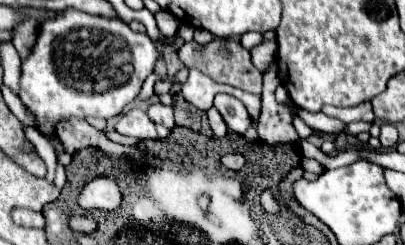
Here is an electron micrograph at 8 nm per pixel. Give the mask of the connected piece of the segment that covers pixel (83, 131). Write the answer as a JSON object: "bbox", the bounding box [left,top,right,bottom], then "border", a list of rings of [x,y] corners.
{"bbox":[56,119,144,161],"border":[[[66,119],[64,123],[56,123],[56,133],[62,139],[68,153],[74,153],[92,145],[112,155],[126,155],[132,161],[140,161],[140,157],[144,157],[136,147],[124,147],[124,145],[108,141],[102,131],[94,129],[82,119]]]}

